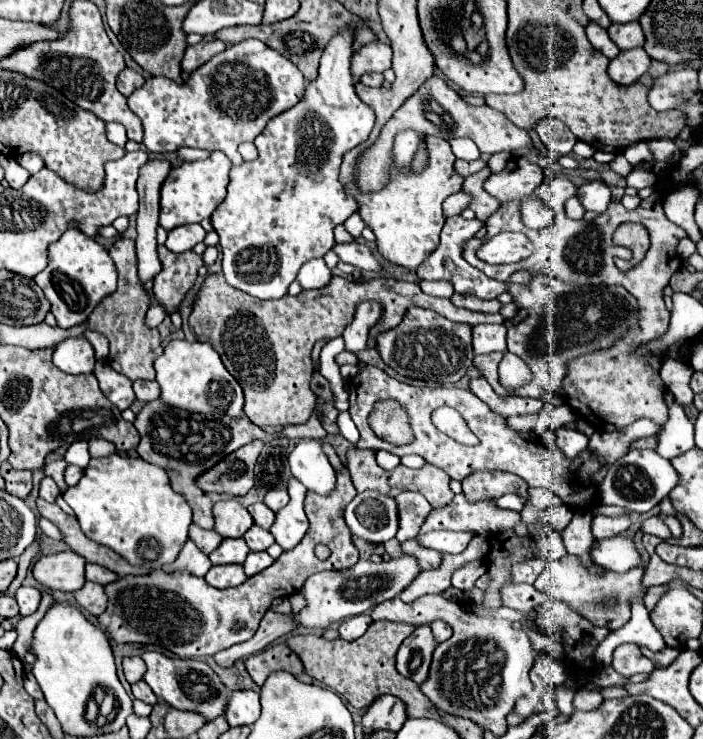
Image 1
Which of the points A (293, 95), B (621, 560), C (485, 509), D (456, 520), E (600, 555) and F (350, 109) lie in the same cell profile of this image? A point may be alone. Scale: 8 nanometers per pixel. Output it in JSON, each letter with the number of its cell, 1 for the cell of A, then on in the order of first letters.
{"A":1,"B":2,"C":3,"D":3,"E":2,"F":4}

